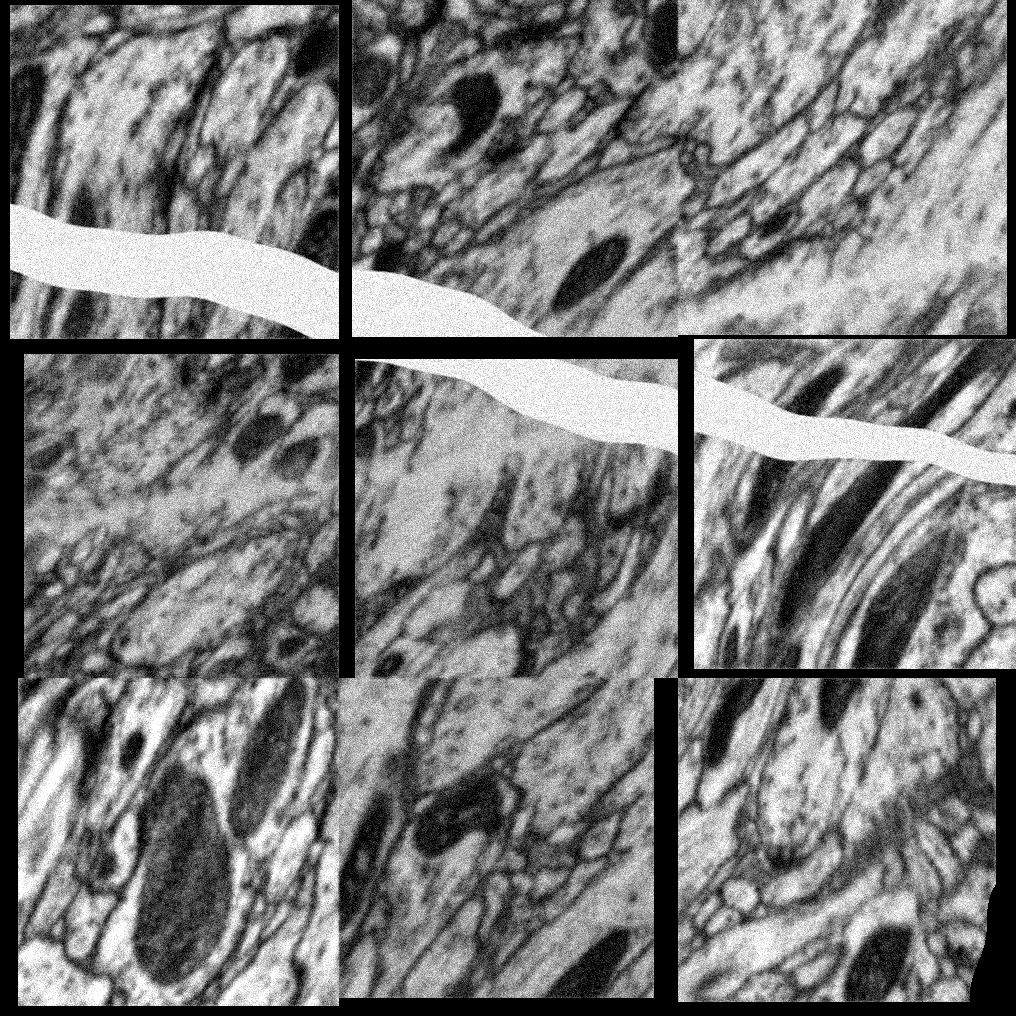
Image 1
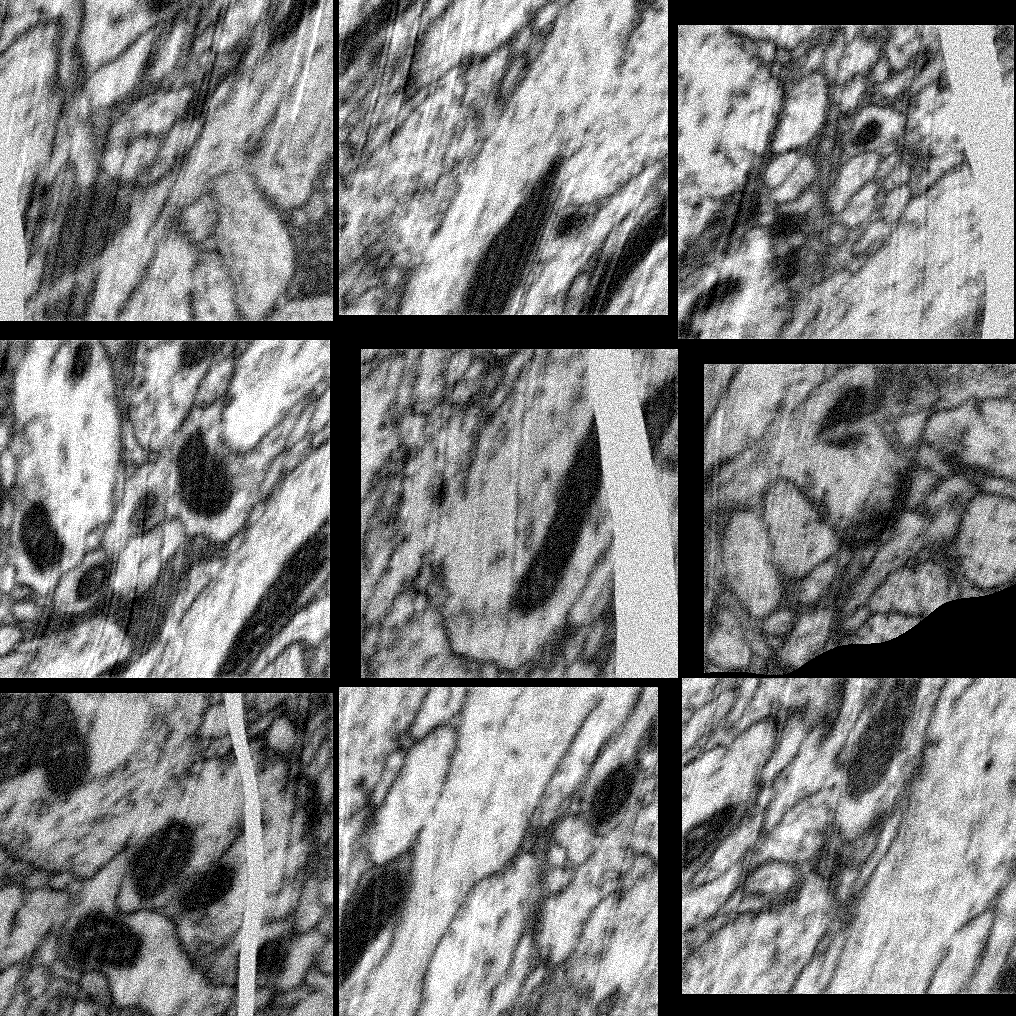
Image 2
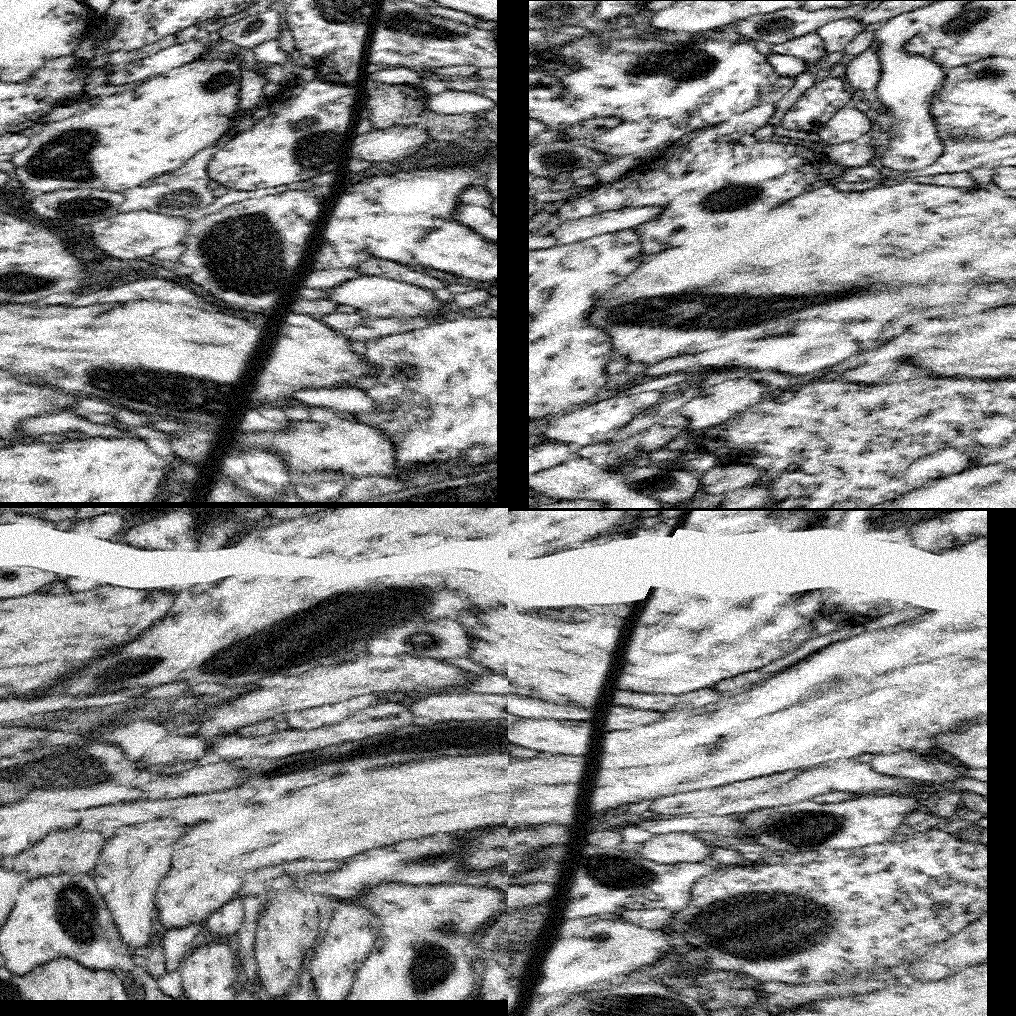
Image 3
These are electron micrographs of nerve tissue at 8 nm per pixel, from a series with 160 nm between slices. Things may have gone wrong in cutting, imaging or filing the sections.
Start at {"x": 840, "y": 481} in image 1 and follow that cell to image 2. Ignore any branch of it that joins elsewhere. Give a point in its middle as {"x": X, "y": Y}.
{"x": 228, "y": 29}

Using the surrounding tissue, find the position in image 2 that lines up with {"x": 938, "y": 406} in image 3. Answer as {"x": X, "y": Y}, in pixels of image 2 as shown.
{"x": 419, "y": 139}

